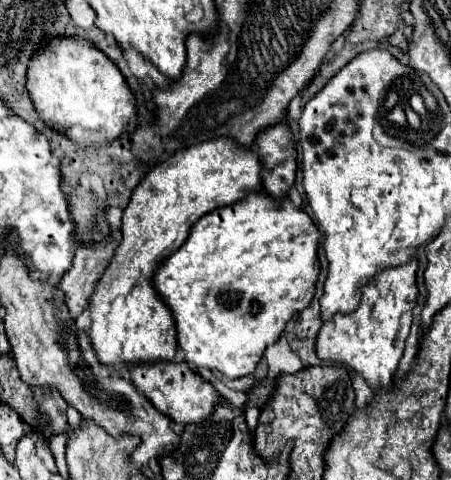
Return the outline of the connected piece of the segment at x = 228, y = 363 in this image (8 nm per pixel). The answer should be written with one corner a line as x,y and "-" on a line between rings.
249,194
245,200
237,202
237,204
231,204
231,206
225,206
225,208
217,208
213,212
209,212
207,216
199,218
187,240
183,242
183,246
179,250
175,250
173,254
169,254
155,270
155,276
153,276
153,288
157,290
159,298
169,306
171,314
173,314
173,320
175,320
175,328
177,328
177,344
179,348
183,350
185,354
185,362
191,366
191,368
209,368
213,372
221,372
225,374
229,380
235,380
235,378
241,378
241,376
247,376
255,370
257,362
261,360
265,348
273,342
279,340
281,332
285,330
287,322
297,314
301,312
303,308
307,308
307,304
311,302
313,298
313,292
315,292
315,282
317,282
317,276
319,276
319,260
317,260
317,246
319,246
319,228
313,224
313,220
309,218
307,212
299,210
293,206
293,202
289,198
285,200
273,200
269,198
267,194

